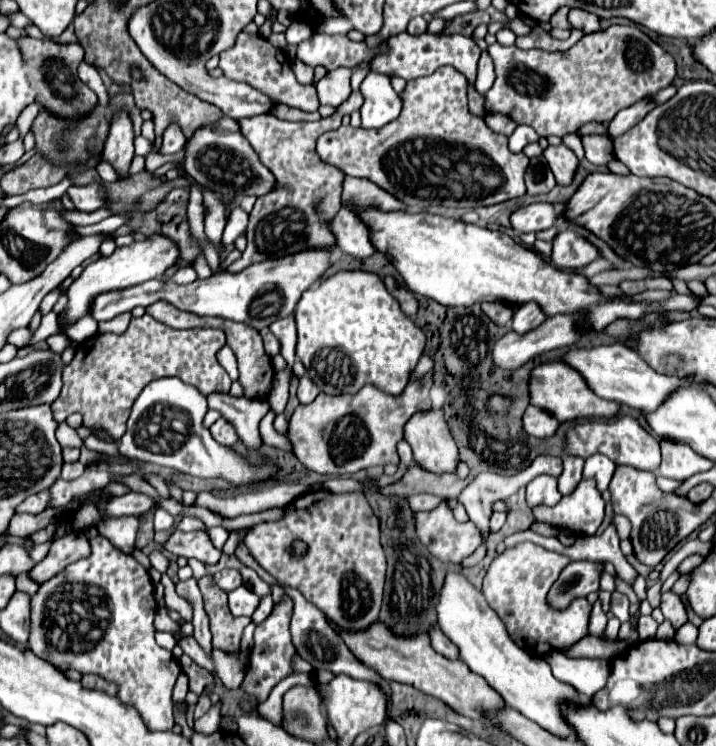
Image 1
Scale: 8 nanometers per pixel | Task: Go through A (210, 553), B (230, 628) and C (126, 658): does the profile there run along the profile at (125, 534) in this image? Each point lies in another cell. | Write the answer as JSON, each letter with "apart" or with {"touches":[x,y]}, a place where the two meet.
{"A":"apart","B":"apart","C":{"touches":[113,544]}}

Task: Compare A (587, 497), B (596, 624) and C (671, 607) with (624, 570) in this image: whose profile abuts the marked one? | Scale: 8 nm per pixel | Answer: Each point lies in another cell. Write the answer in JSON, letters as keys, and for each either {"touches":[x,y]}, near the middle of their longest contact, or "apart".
{"A":{"touches":[585,535]},"B":"apart","C":"apart"}

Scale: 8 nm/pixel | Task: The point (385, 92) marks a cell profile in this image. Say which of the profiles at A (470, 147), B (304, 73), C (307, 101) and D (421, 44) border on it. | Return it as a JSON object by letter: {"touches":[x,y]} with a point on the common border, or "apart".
{"A":{"touches":[388,121]},"B":"apart","C":"apart","D":{"touches":[381,74]}}

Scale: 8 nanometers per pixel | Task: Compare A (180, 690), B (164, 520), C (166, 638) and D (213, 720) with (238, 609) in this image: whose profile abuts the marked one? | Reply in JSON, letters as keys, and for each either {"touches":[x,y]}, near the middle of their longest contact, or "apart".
{"A":"apart","B":"apart","C":"apart","D":"apart"}

